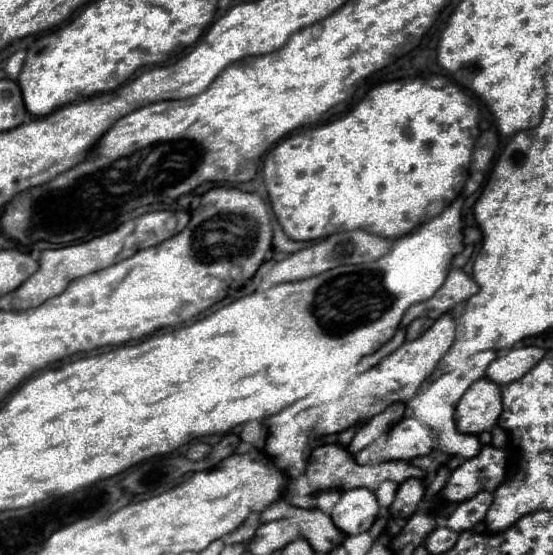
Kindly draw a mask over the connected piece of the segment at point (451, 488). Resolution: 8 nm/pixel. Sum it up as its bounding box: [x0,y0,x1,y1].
[441,445,507,503]

